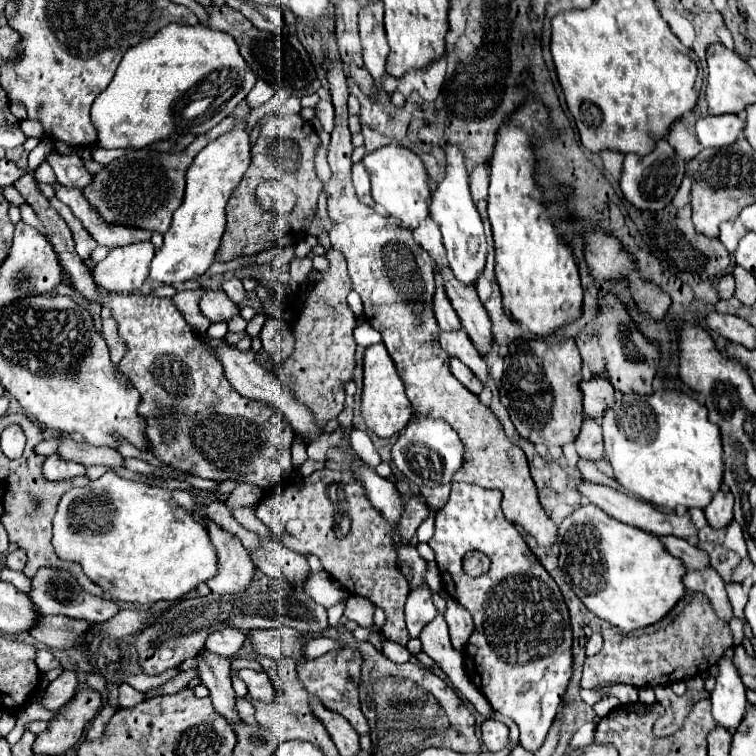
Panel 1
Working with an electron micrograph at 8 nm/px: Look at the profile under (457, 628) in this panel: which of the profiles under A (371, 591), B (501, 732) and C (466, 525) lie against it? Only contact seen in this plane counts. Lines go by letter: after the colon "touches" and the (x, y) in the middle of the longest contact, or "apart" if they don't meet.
A: apart
B: apart
C: touches (470, 615)

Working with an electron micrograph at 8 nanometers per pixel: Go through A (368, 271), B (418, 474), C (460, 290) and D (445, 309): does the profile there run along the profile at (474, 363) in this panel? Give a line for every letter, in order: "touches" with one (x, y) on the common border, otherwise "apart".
A: touches (441, 345)
B: apart
C: touches (471, 341)
D: touches (451, 329)

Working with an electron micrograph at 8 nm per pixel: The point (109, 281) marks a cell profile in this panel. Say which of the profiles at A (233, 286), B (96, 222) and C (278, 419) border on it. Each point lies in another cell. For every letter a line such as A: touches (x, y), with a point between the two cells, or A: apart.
A: apart
B: touches (129, 244)
C: touches (120, 294)

